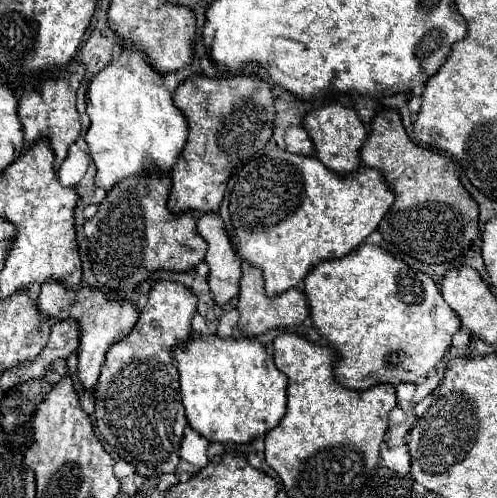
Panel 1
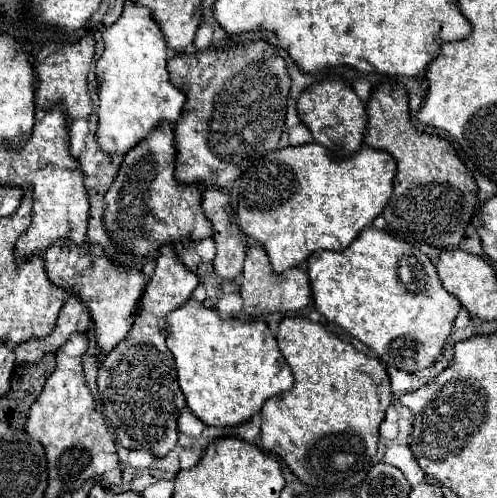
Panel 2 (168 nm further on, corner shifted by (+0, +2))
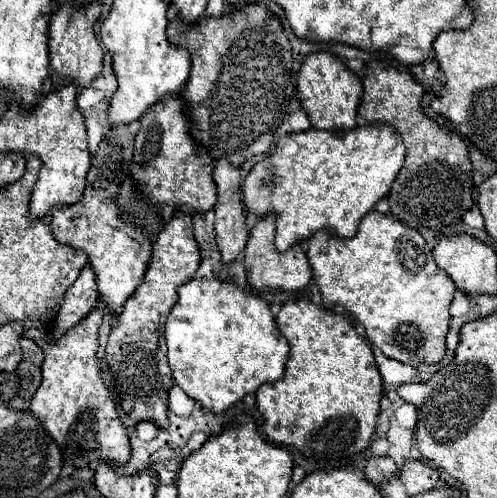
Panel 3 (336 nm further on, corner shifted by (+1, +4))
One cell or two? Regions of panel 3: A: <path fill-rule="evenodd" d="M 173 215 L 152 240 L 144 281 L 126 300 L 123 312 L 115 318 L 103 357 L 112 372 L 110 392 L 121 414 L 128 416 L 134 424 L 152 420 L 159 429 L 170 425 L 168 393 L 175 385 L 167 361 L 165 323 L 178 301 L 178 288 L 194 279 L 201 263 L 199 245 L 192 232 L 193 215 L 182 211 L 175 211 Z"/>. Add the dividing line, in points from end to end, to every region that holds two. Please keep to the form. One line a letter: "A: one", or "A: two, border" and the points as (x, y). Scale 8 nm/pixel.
A: one

